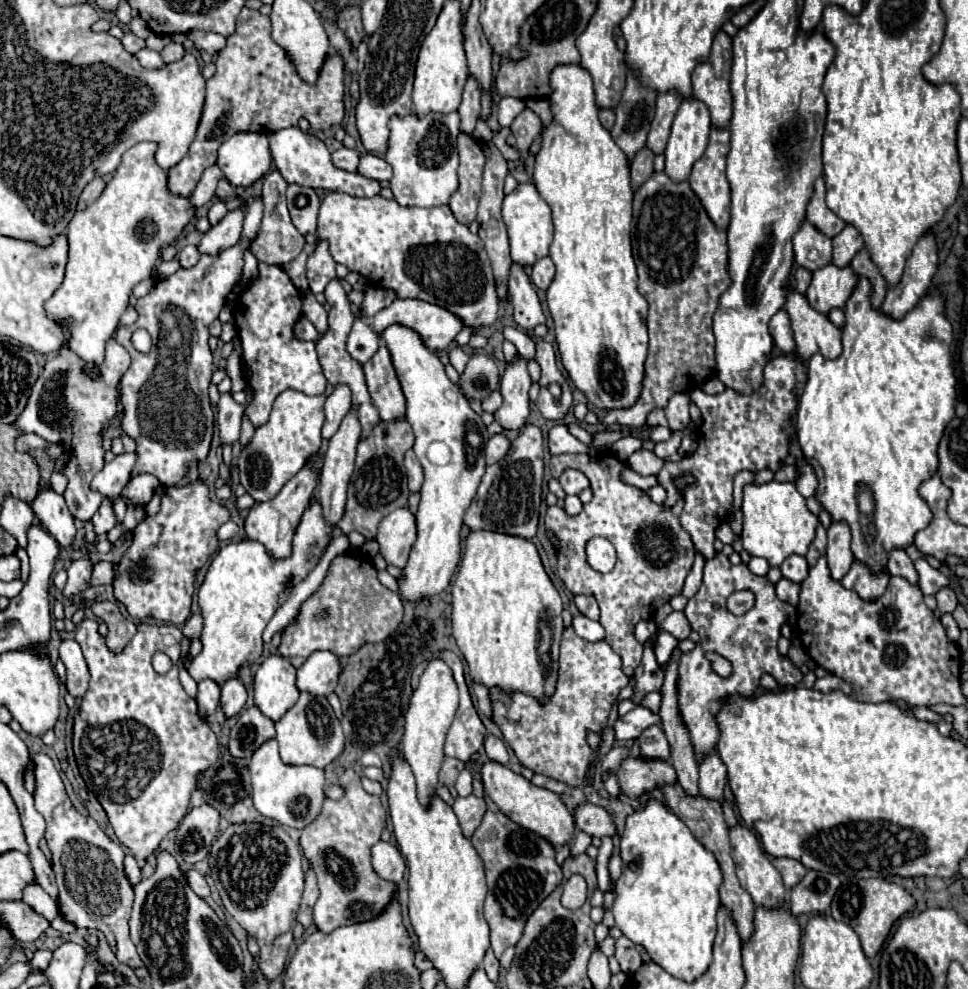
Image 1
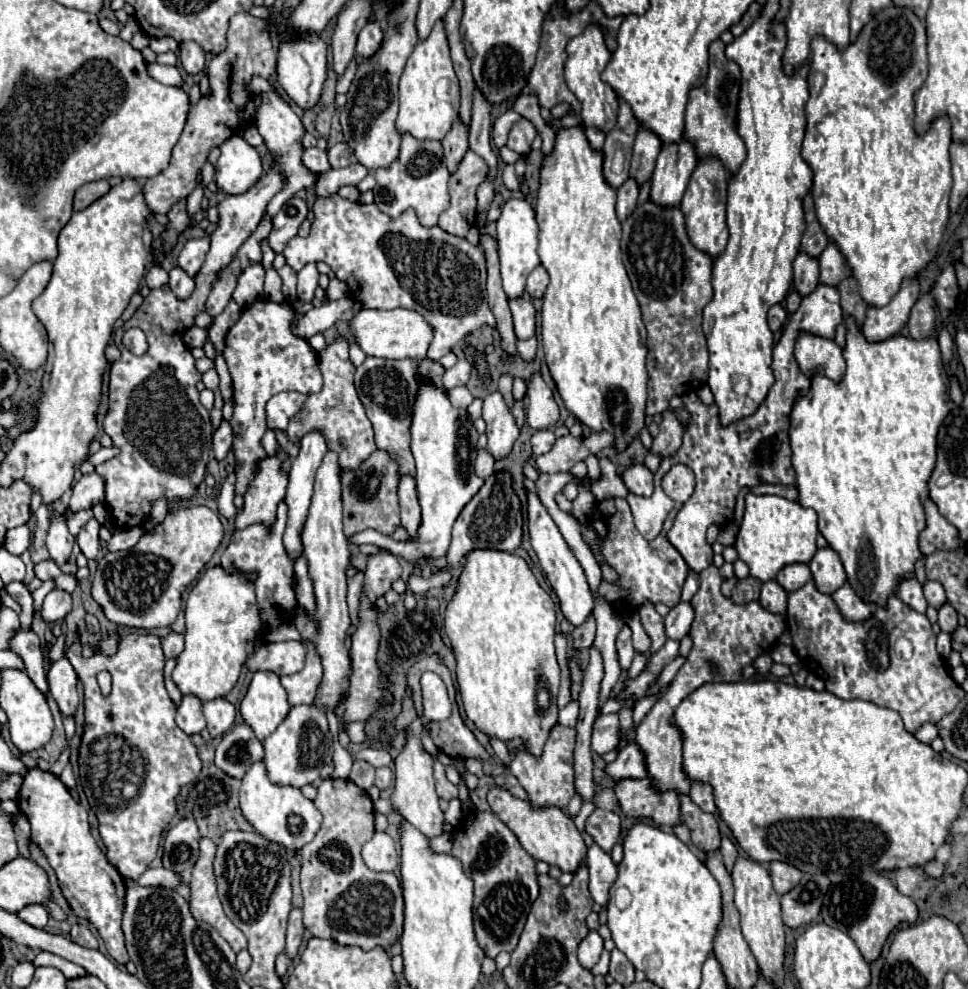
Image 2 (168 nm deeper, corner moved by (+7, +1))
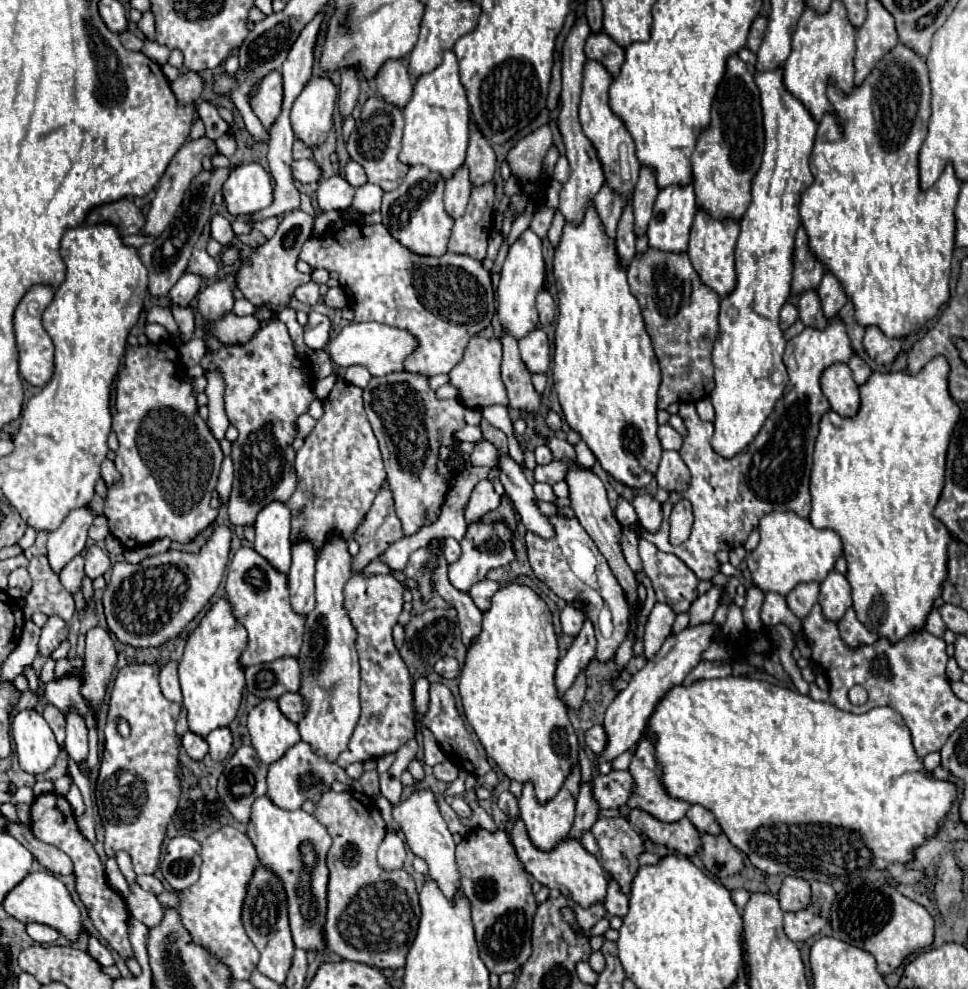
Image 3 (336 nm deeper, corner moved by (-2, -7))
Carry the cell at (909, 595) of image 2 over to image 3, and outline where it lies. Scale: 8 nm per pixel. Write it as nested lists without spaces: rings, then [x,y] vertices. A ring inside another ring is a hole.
[[[932,609],[932,611],[928,613],[924,629],[926,629],[928,633],[936,635],[936,637],[942,637],[942,635],[944,635],[944,629],[946,629],[946,625],[944,625],[944,621],[942,621],[942,617],[940,617],[938,609]]]

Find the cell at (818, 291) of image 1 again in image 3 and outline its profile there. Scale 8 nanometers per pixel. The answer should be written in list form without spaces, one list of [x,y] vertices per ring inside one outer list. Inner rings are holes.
[[[834,315],[824,329],[808,327],[800,335],[790,339],[784,351],[784,365],[790,377],[788,389],[784,391],[782,399],[784,405],[774,407],[772,417],[766,419],[754,441],[732,459],[726,459],[712,449],[710,441],[714,435],[714,423],[702,421],[696,413],[694,403],[682,403],[680,417],[684,419],[688,435],[684,437],[680,455],[692,473],[690,485],[686,491],[682,491],[682,497],[688,499],[694,507],[694,527],[686,543],[678,547],[670,545],[668,517],[674,499],[668,499],[662,505],[664,517],[660,529],[654,533],[642,529],[640,535],[654,543],[660,551],[680,557],[696,573],[698,579],[712,579],[716,573],[720,573],[716,553],[720,549],[730,551],[744,545],[750,531],[758,527],[762,515],[768,515],[772,511],[796,511],[806,519],[810,513],[808,479],[814,441],[818,435],[818,421],[820,415],[830,409],[830,403],[824,397],[818,379],[820,373],[832,363],[848,363],[852,353],[852,343],[840,315]]]

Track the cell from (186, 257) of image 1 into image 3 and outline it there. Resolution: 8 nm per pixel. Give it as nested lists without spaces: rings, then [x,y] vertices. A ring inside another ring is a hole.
[[[172,305],[172,315],[174,315],[174,319],[180,327],[180,333],[182,333],[182,339],[178,341],[178,345],[186,343],[194,333],[194,309],[190,305],[186,305],[186,307]]]

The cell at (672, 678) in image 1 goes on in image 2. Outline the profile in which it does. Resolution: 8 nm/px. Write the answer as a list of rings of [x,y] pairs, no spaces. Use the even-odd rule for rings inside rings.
[[[687,795],[681,797],[681,819],[689,827],[691,843],[701,851],[717,851],[721,847],[721,833],[717,817],[703,813]]]

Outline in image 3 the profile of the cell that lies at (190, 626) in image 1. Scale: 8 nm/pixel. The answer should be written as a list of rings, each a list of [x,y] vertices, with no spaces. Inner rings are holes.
[[[168,661],[160,669],[160,689],[166,699],[172,699],[174,703],[182,703],[182,691],[178,683],[178,661]]]

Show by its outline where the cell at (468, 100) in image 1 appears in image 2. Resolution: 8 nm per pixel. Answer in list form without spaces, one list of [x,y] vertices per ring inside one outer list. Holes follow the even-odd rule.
[[[455,121],[453,129],[443,139],[443,153],[445,153],[449,173],[457,171],[459,159],[463,159],[463,155],[467,153],[467,149],[469,149],[467,137],[469,137],[469,129],[465,125],[461,125],[459,121]]]

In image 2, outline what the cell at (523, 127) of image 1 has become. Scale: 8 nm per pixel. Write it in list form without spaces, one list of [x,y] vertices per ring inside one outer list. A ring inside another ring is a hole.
[[[521,119],[511,127],[511,133],[509,133],[509,139],[507,139],[507,147],[511,151],[527,155],[531,151],[531,143],[533,143],[535,135],[537,135],[537,129],[533,127],[533,123],[527,121],[527,119]]]

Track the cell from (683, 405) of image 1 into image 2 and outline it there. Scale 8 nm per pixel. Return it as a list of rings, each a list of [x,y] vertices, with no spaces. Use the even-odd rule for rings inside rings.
[[[667,409],[663,413],[663,423],[659,427],[661,427],[661,431],[653,439],[653,445],[651,445],[649,453],[655,453],[661,459],[665,459],[665,457],[675,455],[675,451],[679,451],[681,437],[683,437],[683,429],[681,429],[679,419],[675,417],[675,413],[671,409]]]

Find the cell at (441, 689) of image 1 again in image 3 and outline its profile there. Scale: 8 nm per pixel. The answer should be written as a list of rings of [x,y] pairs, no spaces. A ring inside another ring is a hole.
[[[416,789],[408,799],[394,805],[392,817],[400,825],[400,831],[406,835],[406,843],[412,849],[412,853],[426,859],[426,863],[430,867],[428,877],[432,877],[438,883],[438,887],[444,891],[444,895],[452,897],[456,893],[456,887],[460,885],[460,875],[456,871],[456,861],[454,861],[456,843],[440,813],[434,793],[430,789]]]

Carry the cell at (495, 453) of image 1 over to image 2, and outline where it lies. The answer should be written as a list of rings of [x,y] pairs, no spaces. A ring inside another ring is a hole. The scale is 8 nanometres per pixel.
[[[483,449],[483,451],[479,451],[477,453],[477,461],[475,461],[475,475],[479,475],[479,477],[489,477],[491,473],[493,473],[493,457]]]

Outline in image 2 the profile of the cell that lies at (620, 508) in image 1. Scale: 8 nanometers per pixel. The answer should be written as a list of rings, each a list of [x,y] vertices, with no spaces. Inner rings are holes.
[[[609,499],[609,501],[599,503],[591,517],[591,527],[599,535],[607,563],[619,573],[619,585],[611,585],[603,581],[599,587],[599,593],[609,603],[615,603],[621,599],[629,607],[639,607],[643,601],[665,603],[667,607],[675,607],[681,601],[681,589],[689,573],[685,559],[667,541],[665,533],[661,533],[653,541],[653,547],[649,547],[649,541],[641,539],[639,531],[635,531],[631,509],[625,499]]]

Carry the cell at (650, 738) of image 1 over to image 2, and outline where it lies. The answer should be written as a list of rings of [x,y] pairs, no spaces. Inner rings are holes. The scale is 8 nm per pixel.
[[[629,743],[625,749],[617,753],[617,759],[613,763],[605,765],[607,777],[617,783],[621,779],[643,779],[647,777],[647,769],[643,763],[643,753],[635,743]]]

